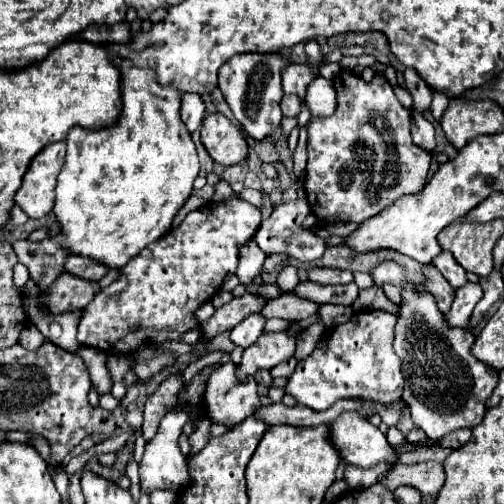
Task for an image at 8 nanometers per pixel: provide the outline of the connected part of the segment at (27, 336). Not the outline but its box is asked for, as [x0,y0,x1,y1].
[18,325,44,351]

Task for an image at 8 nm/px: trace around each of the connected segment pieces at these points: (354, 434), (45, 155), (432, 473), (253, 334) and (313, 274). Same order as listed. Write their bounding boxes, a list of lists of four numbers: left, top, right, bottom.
[[330,413,398,467],[16,143,66,219],[378,461,444,495],[230,313,266,347],[308,267,354,285]]

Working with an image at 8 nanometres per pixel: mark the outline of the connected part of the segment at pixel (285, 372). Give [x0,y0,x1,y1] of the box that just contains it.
[270,357,298,378]

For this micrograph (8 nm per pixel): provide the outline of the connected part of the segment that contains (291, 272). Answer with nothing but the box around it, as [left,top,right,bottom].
[278,265,298,293]

